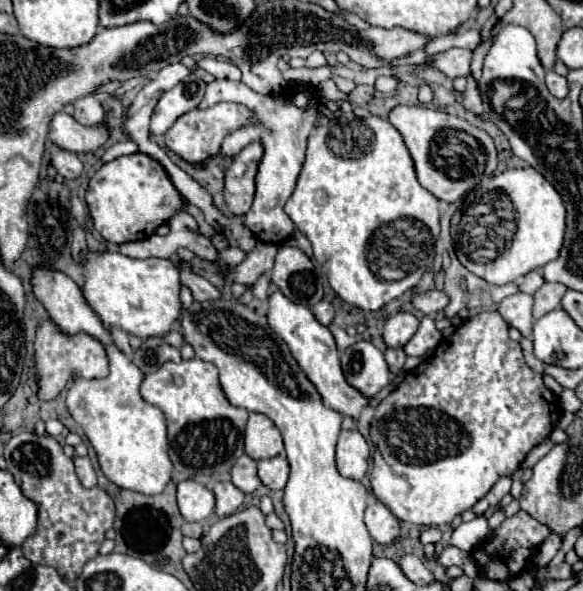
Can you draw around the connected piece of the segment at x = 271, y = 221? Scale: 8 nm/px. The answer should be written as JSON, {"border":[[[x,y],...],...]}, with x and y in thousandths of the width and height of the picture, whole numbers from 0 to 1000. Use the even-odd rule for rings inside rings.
{"border":[[[369,135],[355,140],[348,173],[341,176],[341,183],[358,183],[362,176],[372,176],[379,169],[396,169],[396,173],[410,173],[410,176],[424,179],[434,190],[434,206],[437,206],[437,210],[427,210],[424,217],[413,217],[410,223],[400,223],[400,230],[389,230],[379,247],[379,261],[403,264],[407,257],[413,257],[424,244],[431,244],[437,237],[448,237],[451,250],[455,250],[455,261],[451,261],[451,271],[444,277],[444,291],[437,301],[436,338],[429,355],[419,365],[420,377],[437,396],[441,406],[461,409],[461,413],[482,413],[503,393],[503,376],[485,359],[485,349],[489,349],[492,335],[503,328],[509,298],[513,298],[520,271],[523,271],[527,234],[547,200],[547,190],[540,183],[516,186],[516,183],[496,176],[489,162],[475,162],[475,166],[448,162],[448,159],[427,152],[420,142],[395,135]]]}

